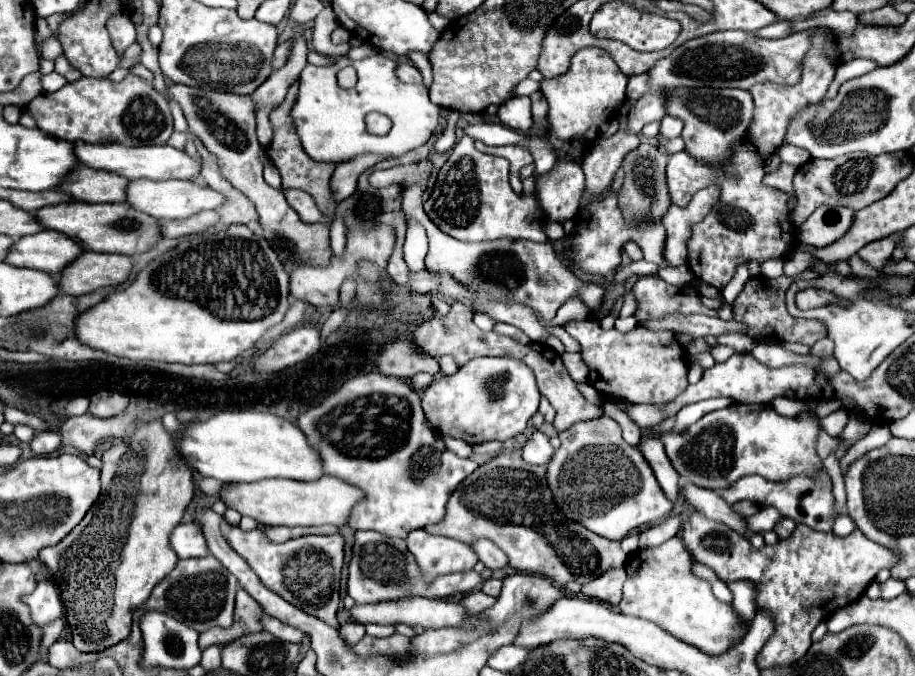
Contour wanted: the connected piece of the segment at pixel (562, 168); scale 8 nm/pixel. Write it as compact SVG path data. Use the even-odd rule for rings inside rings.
M586 48L574 54L572 66L566 74L554 80L542 80L540 92L548 102L548 144L556 154L556 164L550 172L534 176L536 194L540 206L549 220L563 223L576 216L580 206L580 194L584 190L584 172L580 158L584 156L588 142L596 138L596 122L612 118L618 106L626 98L628 76L618 70L612 58L600 48ZM592 130L592 138L586 134ZM588 138L588 140L586 140Z

